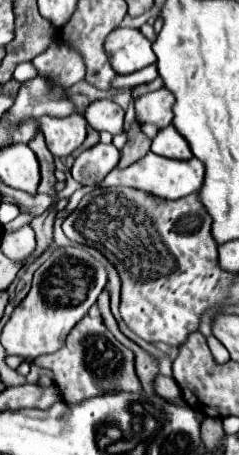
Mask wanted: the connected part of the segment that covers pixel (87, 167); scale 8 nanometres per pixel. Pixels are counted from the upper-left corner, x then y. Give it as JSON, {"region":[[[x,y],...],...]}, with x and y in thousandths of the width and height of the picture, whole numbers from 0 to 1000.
{"region":[[[410,314],[360,332],[343,332],[310,363],[301,363],[301,389],[343,407],[402,407],[418,402],[485,363],[494,363],[494,327],[460,314]]]}

